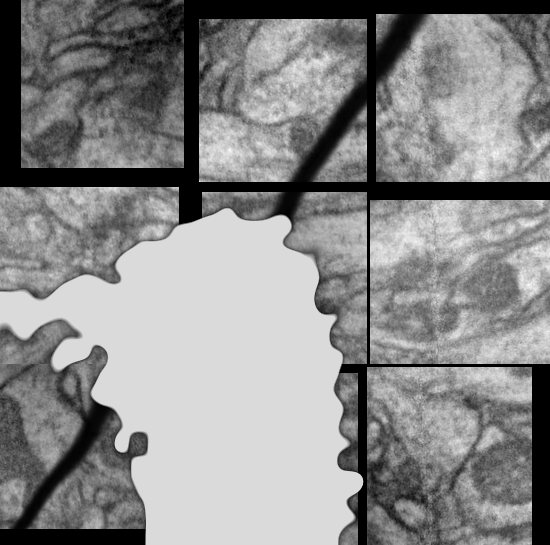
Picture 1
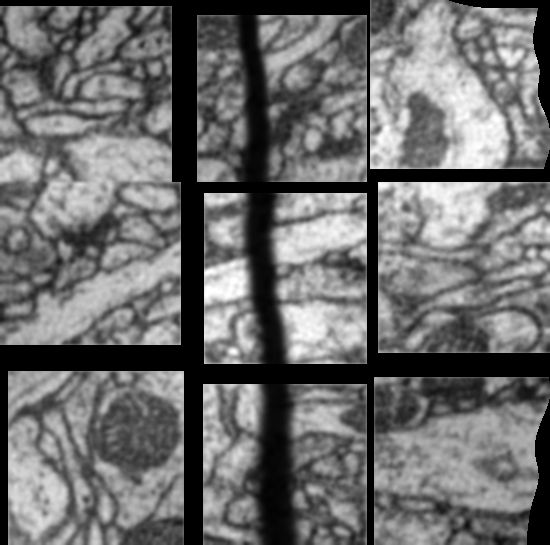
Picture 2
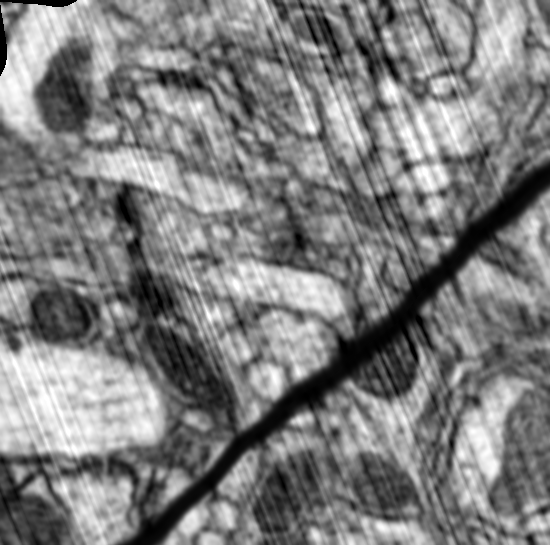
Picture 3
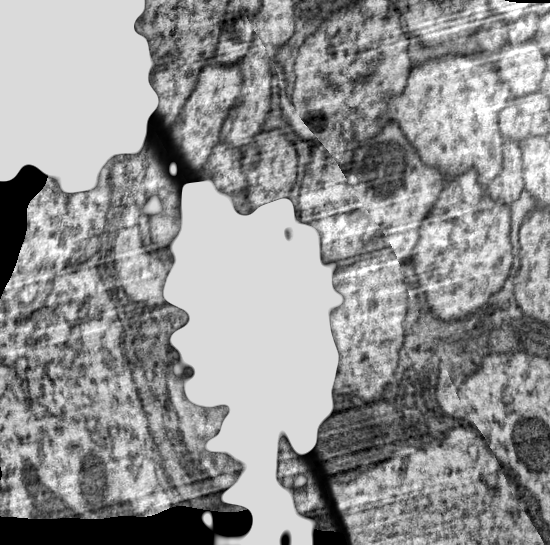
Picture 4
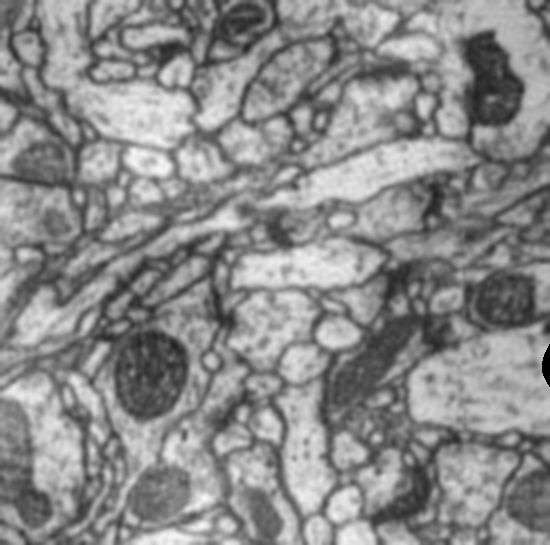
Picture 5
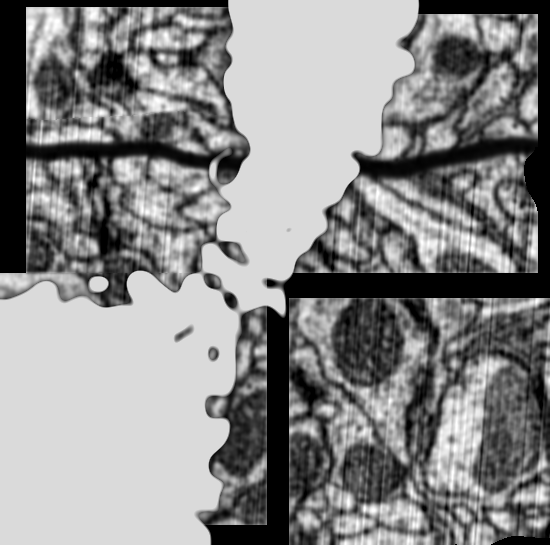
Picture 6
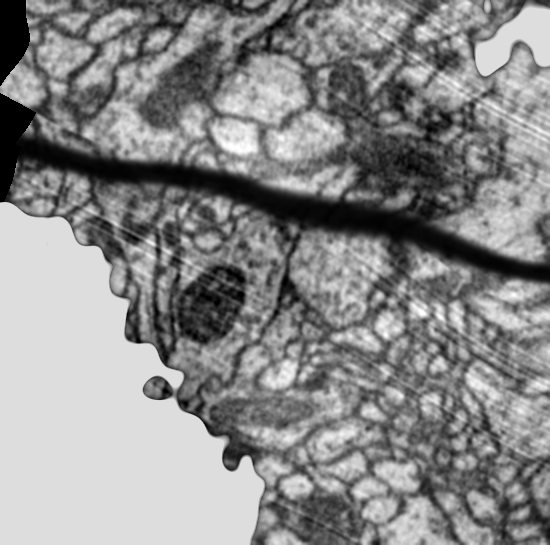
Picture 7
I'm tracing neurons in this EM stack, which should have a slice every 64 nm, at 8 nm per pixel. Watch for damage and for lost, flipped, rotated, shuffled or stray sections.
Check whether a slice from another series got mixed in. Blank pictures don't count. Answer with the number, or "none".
4

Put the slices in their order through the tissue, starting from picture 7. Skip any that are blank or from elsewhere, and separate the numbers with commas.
7, 1, 2, 5, 3, 6

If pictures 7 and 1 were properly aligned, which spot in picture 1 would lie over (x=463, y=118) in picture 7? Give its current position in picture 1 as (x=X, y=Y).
(x=383, y=106)

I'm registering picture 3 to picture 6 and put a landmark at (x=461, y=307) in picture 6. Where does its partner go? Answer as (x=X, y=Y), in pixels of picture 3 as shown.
(x=481, y=339)

